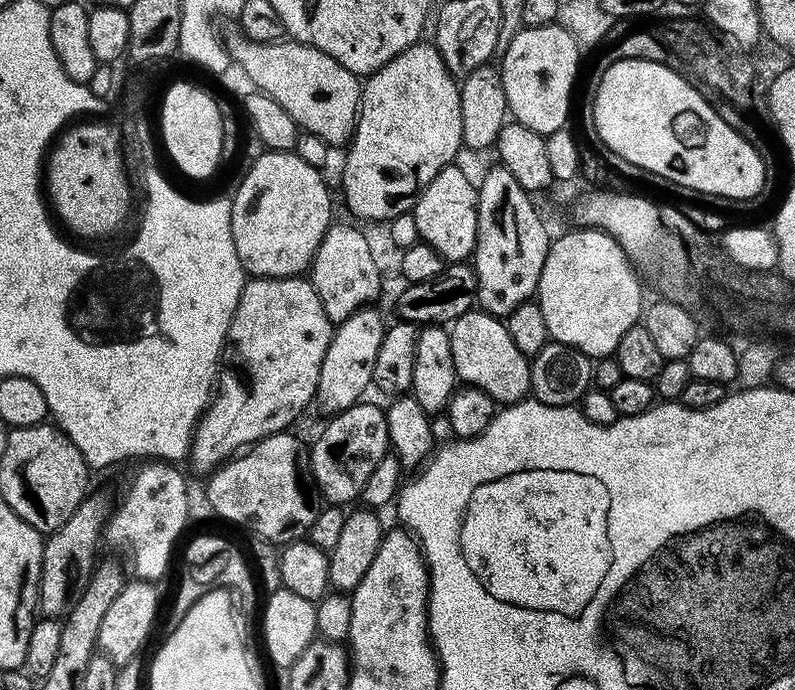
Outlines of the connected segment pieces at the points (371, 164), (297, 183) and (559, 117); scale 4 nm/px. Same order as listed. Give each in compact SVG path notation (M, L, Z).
M417 42L398 54L363 81L360 93L360 115L356 130L347 145L345 176L342 185L344 204L364 222L391 222L400 215L411 213L416 197L443 168L462 151L462 106L457 77L442 62L435 43Z
M271 150L261 151L261 156L253 162L248 168L248 173L240 180L240 185L236 188L236 197L231 197L232 205L232 233L234 234L234 246L236 253L240 259L240 265L244 268L245 273L249 277L265 276L266 278L286 278L287 276L298 276L307 273L312 267L312 259L318 250L318 246L322 242L322 238L326 234L326 230L334 223L332 216L332 196L330 187L323 180L321 169L309 166L308 163L302 162L302 158L298 158L295 151L290 152L274 152Z
M558 23L521 29L508 49L507 44L503 49L504 65L499 65L498 71L511 119L547 137L568 124L568 103L572 100L572 83L576 80L582 48Z

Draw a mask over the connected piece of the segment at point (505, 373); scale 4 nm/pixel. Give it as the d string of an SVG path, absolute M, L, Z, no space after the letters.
M479 310L468 311L450 324L448 337L450 338L450 350L454 353L454 370L457 377L467 387L477 388L490 394L490 398L500 406L516 404L529 395L532 386L530 382L532 366L529 357L524 356L515 346L508 325L501 317L492 316L488 312Z

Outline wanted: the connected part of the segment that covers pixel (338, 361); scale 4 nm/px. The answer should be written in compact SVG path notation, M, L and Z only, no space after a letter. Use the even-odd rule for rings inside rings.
M372 306L360 308L350 314L350 318L335 325L326 358L322 358L322 374L318 374L315 399L315 403L320 404L321 410L327 414L335 414L361 403L365 399L364 391L373 387L374 362L378 359L378 346L382 346L386 327L386 320L374 309Z

